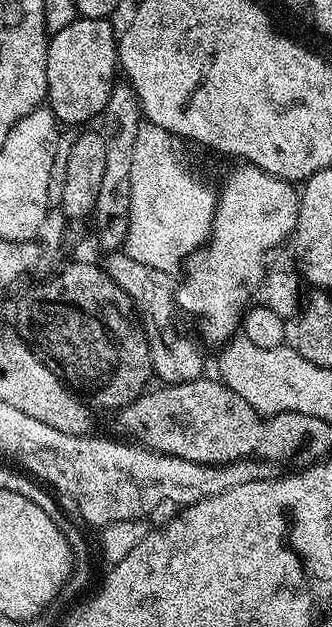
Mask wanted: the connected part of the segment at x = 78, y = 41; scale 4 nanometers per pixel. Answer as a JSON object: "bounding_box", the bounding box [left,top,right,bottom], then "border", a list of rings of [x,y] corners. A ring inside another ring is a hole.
{"bounding_box":[44,18,119,126],"border":[[[79,18],[72,22],[72,26],[64,26],[64,30],[60,30],[59,32],[53,33],[49,37],[48,43],[44,48],[44,71],[46,73],[46,100],[48,101],[48,107],[51,112],[54,113],[54,117],[57,118],[59,122],[63,125],[66,124],[82,124],[78,126],[86,126],[90,119],[101,117],[102,113],[106,110],[106,103],[108,102],[108,98],[112,94],[112,90],[115,86],[115,76],[119,71],[118,67],[118,36],[116,35],[116,28],[114,32],[114,28],[110,25],[111,21],[109,19],[105,20],[87,20],[85,18]]]}

